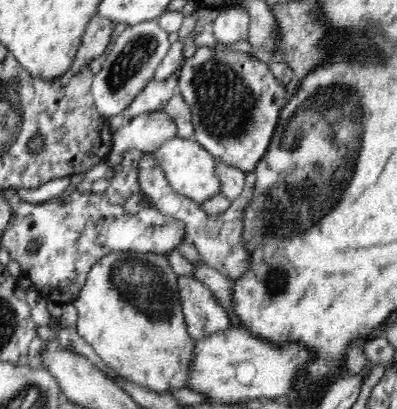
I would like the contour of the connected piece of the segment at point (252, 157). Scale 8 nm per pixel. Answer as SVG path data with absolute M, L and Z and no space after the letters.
M222 44L198 46L193 56L186 59L178 76L178 93L190 107L194 137L210 155L222 163L232 165L244 173L255 172L260 160L267 154L272 134L278 124L278 114L290 102L290 93L268 65L240 51L231 51Z

